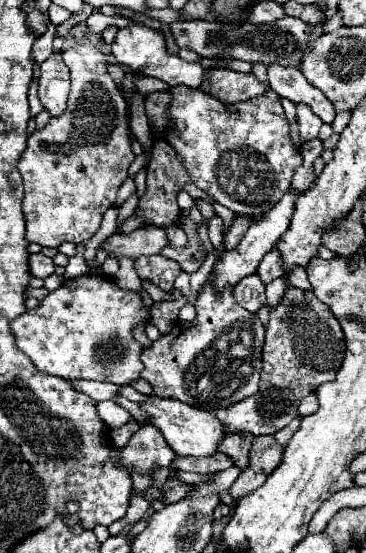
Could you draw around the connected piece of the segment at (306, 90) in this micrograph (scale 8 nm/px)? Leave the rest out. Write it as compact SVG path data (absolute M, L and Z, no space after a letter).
M268 67L268 77L270 77L270 87L280 97L290 99L292 103L304 103L324 123L334 123L336 111L334 111L332 103L322 95L322 91L312 87L298 69L294 69L294 67Z

